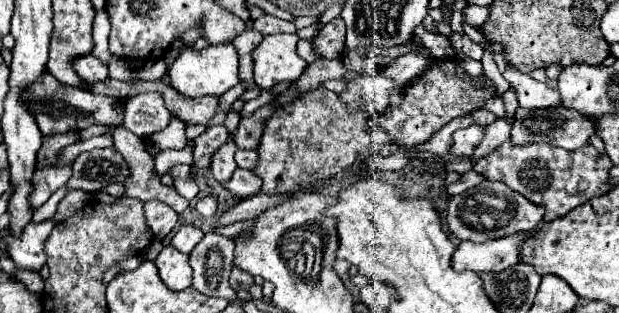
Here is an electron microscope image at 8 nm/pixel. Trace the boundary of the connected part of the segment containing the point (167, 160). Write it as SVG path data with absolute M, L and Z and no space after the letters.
M188 141L186 149L182 149L182 151L162 151L154 159L154 167L160 175L164 175L164 173L168 173L170 165L176 165L176 163L192 165L192 151L194 151L194 141Z

